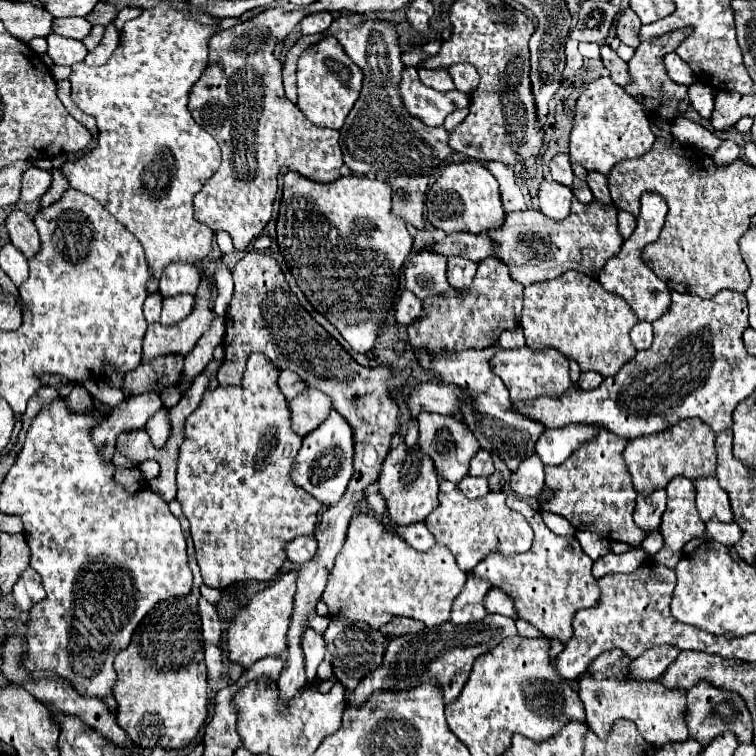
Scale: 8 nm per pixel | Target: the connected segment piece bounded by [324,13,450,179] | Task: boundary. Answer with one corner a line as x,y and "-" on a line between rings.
375,13
350,14
335,19
324,35
336,37
350,59
364,71
362,95
340,129
340,149
348,169
356,175
386,173
390,179
398,175
430,177
430,173
436,173
440,163
450,155
448,133
442,127
426,127
402,107
396,87
404,65
400,61
402,51
396,27
390,21
378,19

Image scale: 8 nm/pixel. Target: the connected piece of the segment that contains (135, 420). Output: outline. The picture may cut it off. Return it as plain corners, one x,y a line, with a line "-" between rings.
156,393
130,395
124,403
114,407
112,413
92,431
94,445
100,449
104,459
112,459
114,443
120,433
142,429
160,407
162,401

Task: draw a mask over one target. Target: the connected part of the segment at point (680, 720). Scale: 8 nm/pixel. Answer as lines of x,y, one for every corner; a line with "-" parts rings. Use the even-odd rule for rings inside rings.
608,651
602,653
598,661
592,663
590,673
580,679
580,699
586,707
586,721
592,729
598,731
598,735
604,739
608,735
608,729
618,717
630,719
636,723
640,735
650,743
652,747
662,747
666,743
686,741
688,739
688,727
684,723
684,707
686,705
686,691
684,689
664,689
660,681
636,681
628,679
628,667
630,657
624,657
620,651

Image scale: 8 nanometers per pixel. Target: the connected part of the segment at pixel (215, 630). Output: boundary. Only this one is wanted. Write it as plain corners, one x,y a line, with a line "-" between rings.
200,597
198,599
198,613
200,613
200,619
202,619
204,639
210,641
212,645
218,645
222,629
220,629
220,619
218,619
218,613
216,613
214,605
210,605
204,597

